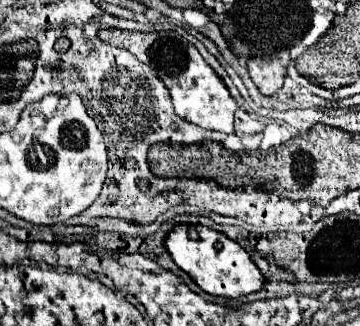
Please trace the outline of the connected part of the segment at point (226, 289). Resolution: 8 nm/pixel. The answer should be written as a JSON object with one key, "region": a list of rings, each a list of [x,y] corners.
{"region":[[[176,225],[164,239],[164,247],[170,253],[172,261],[194,279],[194,283],[210,293],[220,297],[242,297],[254,291],[260,291],[264,285],[264,277],[250,259],[250,255],[224,233],[218,233],[204,225]]]}

